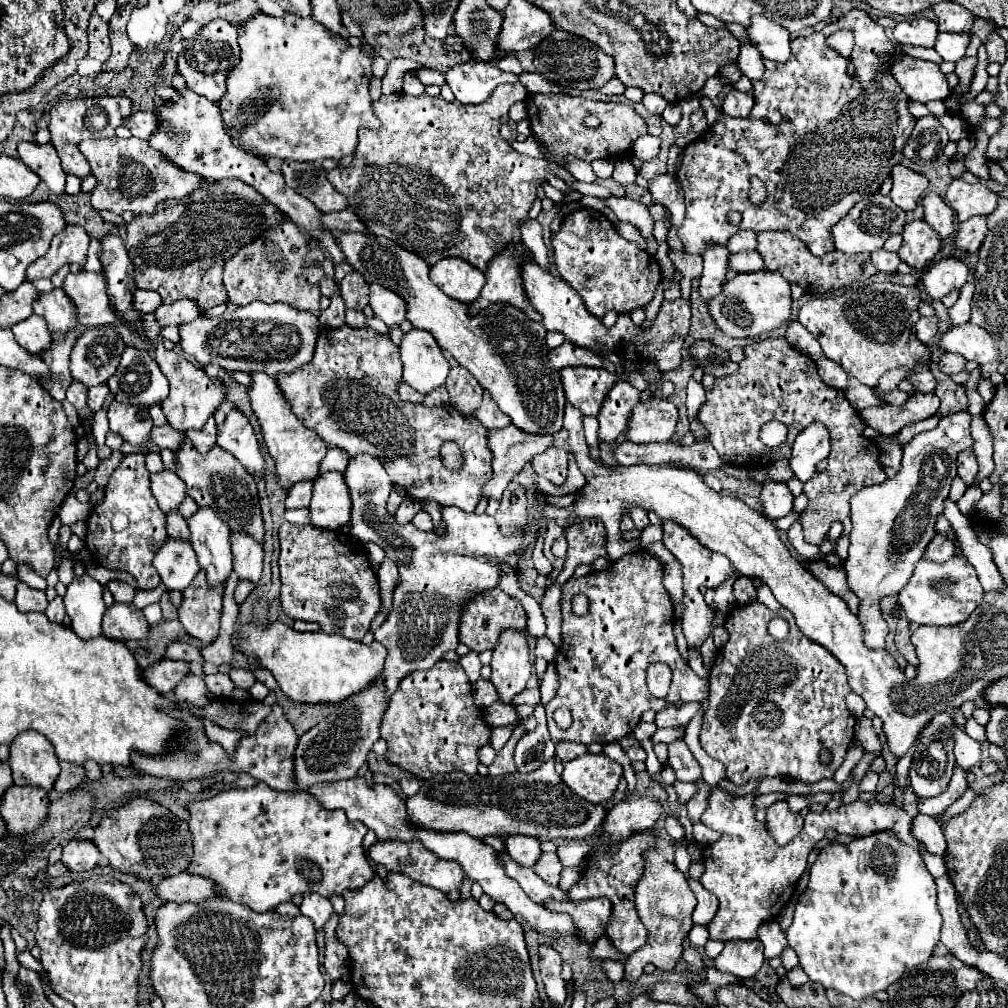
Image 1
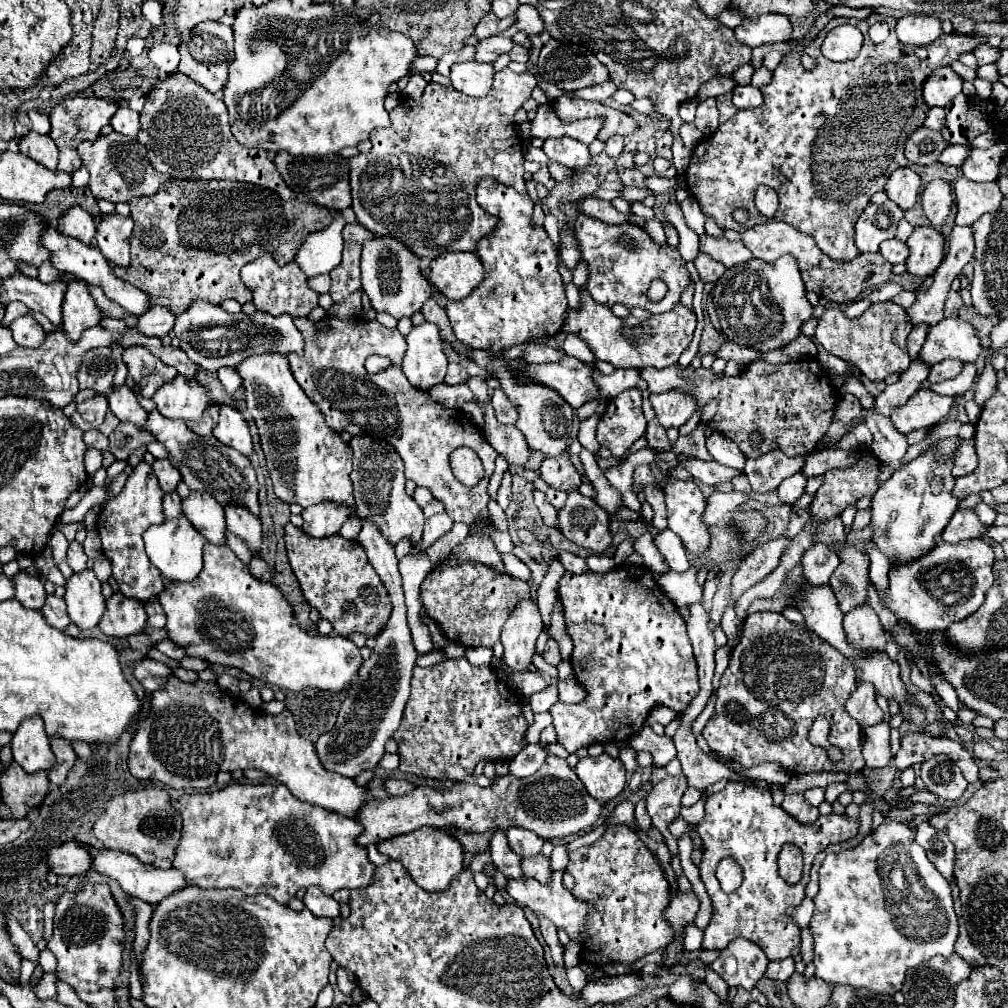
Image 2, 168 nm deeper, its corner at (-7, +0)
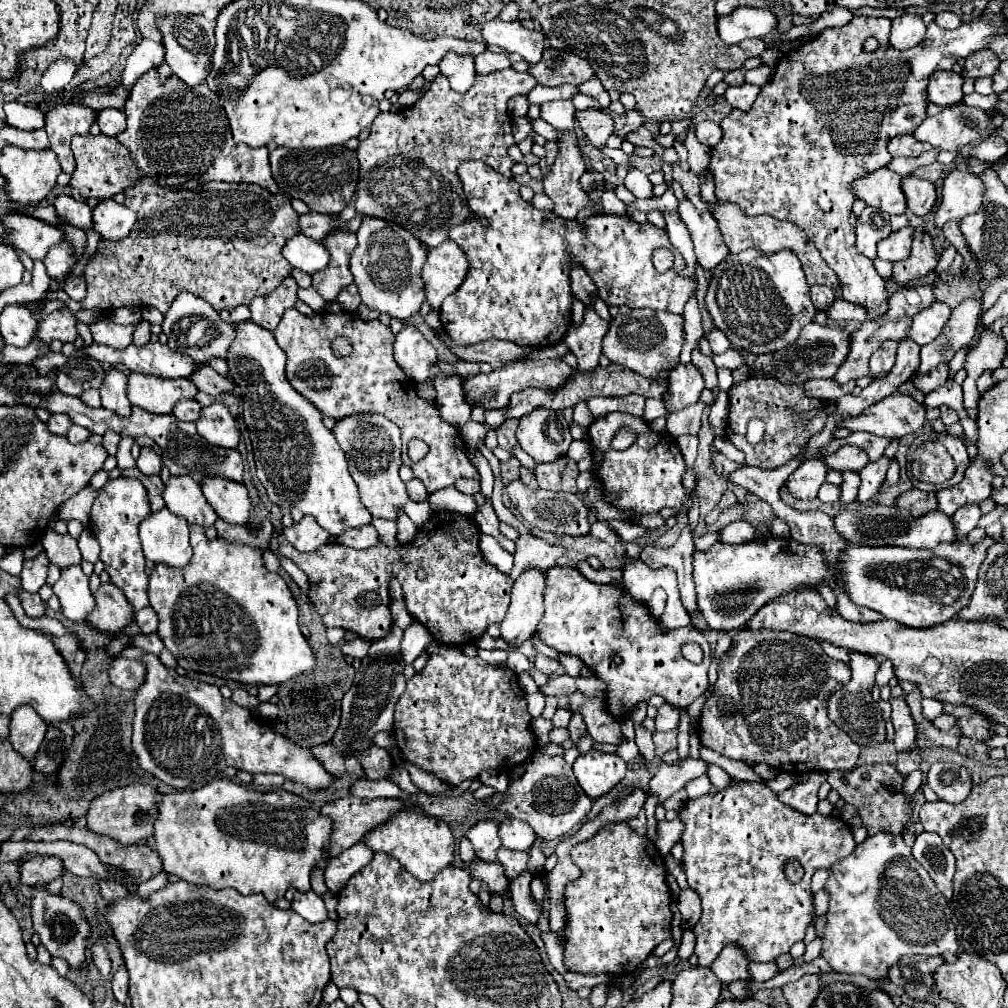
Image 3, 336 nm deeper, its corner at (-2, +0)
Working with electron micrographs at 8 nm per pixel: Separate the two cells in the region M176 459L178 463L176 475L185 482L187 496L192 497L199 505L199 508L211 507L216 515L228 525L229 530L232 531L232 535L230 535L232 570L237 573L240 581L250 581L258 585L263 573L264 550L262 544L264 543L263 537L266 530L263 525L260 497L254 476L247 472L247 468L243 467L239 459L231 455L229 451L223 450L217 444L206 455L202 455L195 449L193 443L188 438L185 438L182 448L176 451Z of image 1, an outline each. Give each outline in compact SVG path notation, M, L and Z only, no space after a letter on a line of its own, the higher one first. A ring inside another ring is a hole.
M185 438L182 448L176 451L176 459L178 463L176 475L185 482L187 496L192 497L199 508L211 507L228 525L232 534L250 535L257 543L264 543L266 530L256 481L239 459L217 444L206 455L202 455L188 438Z
M230 535L232 549L232 570L240 581L259 584L264 566L264 550L250 535Z

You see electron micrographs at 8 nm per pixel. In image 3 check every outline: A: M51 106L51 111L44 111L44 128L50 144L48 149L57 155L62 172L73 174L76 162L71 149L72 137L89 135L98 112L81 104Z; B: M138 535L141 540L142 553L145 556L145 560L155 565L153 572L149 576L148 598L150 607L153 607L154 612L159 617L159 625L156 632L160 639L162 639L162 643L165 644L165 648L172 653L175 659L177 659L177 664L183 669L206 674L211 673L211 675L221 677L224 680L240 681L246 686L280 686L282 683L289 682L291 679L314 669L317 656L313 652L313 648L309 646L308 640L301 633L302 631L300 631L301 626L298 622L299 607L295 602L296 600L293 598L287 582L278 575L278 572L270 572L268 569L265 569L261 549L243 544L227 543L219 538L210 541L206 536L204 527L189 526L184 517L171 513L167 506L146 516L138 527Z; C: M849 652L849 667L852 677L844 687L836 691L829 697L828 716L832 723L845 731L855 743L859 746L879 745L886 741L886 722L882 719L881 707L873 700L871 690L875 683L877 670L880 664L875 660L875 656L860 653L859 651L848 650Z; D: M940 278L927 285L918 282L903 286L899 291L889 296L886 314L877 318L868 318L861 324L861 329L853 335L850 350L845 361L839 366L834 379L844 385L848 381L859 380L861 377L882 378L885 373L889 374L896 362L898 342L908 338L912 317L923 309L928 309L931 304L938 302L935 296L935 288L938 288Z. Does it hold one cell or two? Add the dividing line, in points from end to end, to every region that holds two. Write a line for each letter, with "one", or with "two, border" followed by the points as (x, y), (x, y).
A: one
B: two, border (190, 526), (189, 541), (192, 551), (190, 560), (181, 567), (155, 565)
C: one
D: two, border (898, 341), (888, 338), (870, 355), (868, 370), (873, 376)

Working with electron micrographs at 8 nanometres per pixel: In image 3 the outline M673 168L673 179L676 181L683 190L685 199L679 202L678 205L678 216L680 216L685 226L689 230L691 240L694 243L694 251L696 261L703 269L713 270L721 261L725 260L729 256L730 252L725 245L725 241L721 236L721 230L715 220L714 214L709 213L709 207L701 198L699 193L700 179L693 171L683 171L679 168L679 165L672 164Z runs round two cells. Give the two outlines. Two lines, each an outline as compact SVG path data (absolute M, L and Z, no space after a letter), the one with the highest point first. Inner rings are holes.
M672 164L672 168L673 179L681 186L681 189L685 195L685 199L693 203L694 207L696 207L696 209L698 209L701 214L709 212L709 207L705 201L703 201L699 193L700 179L697 177L697 174L690 170L683 171L677 164Z
M684 199L679 202L678 216L689 230L696 261L703 269L713 270L729 256L729 249L723 241L714 214L701 214L693 203Z

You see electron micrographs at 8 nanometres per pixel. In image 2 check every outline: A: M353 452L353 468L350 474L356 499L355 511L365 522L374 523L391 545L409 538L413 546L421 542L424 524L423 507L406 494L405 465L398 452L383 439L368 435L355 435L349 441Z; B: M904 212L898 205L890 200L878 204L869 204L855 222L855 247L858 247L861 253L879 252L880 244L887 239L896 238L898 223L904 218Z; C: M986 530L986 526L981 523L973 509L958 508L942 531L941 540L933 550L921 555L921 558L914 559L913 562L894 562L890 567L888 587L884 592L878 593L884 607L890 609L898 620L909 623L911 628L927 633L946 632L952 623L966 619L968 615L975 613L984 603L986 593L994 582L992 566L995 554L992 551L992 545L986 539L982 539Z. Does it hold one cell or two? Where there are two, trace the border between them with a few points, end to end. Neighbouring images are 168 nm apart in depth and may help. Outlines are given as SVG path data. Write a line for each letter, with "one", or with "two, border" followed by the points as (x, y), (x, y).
A: one
B: one
C: two, border (981, 536), (966, 538), (958, 542), (941, 540)

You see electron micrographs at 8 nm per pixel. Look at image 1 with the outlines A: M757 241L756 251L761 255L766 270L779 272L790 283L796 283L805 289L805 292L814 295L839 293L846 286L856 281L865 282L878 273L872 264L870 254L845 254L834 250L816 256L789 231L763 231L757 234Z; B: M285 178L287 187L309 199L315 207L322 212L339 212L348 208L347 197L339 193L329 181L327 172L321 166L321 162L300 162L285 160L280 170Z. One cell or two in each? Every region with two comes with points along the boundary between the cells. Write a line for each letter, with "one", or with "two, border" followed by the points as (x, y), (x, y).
A: one
B: one

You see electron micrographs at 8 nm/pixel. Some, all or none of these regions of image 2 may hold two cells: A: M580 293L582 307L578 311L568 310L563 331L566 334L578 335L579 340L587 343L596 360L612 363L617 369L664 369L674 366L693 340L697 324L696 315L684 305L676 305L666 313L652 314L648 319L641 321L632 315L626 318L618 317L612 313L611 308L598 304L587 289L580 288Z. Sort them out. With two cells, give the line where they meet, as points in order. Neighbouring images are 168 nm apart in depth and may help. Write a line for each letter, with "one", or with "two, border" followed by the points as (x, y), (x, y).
A: one

